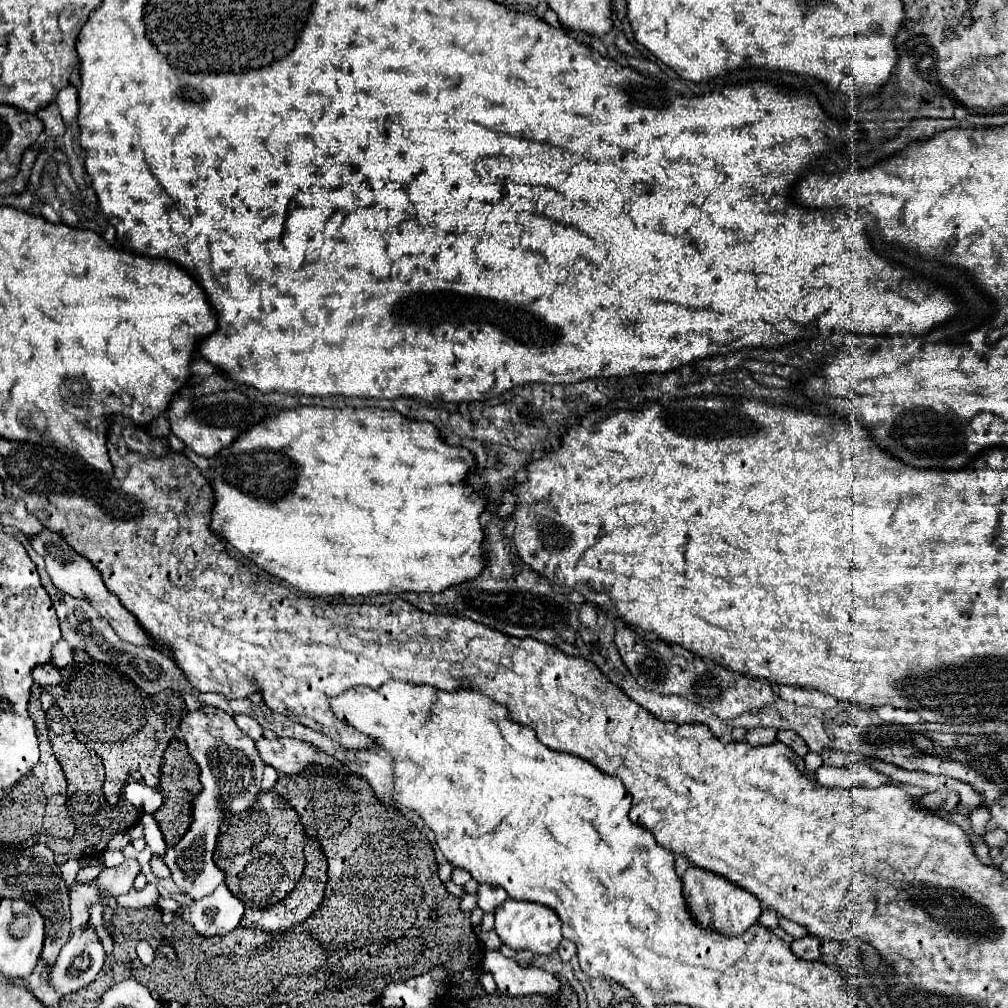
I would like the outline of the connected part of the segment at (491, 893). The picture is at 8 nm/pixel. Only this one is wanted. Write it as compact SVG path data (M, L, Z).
M478 885L476 889L476 897L478 897L478 907L484 911L484 913L492 913L502 901L508 899L506 891L500 889L498 885Z

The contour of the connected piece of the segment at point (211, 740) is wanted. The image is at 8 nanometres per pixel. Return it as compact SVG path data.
M202 707L194 713L188 713L180 723L178 733L186 741L188 753L200 767L202 793L196 795L192 803L192 825L188 833L180 839L178 845L166 851L164 863L172 871L172 879L180 891L198 901L212 895L214 889L226 879L224 871L220 871L212 861L220 825L228 813L238 815L254 805L262 783L264 761L254 749L254 741L238 729L232 715L214 707Z

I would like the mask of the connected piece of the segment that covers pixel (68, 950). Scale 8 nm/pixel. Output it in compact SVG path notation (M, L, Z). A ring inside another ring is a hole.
M86 925L70 935L70 941L62 947L56 963L50 967L46 983L60 997L76 993L96 979L104 965L104 949L96 931Z

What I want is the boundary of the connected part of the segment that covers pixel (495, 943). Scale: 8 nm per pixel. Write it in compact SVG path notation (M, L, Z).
M494 931L482 933L482 935L480 935L480 941L482 941L482 945L484 945L486 951L496 951L496 949L500 949L500 945L502 945L500 937L498 937Z

